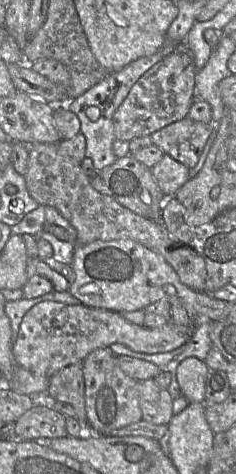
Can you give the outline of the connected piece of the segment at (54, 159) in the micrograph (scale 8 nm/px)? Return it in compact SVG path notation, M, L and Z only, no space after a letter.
M32 143L28 146L29 158L24 178L30 196L40 205L56 208L72 224L77 232L78 245L97 240L133 240L161 255L174 269L182 284L194 291L205 292L205 261L191 248L174 241L160 221L139 216L110 196L95 190L81 162L63 154L58 143Z

